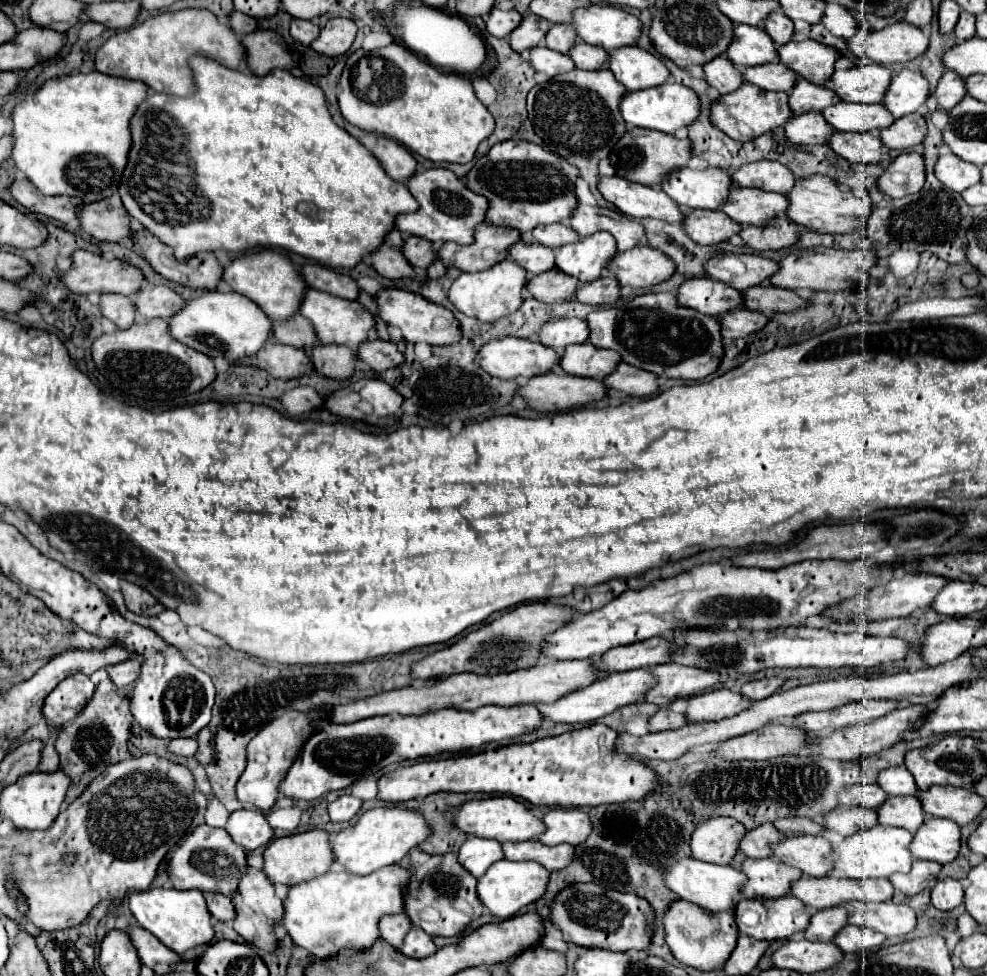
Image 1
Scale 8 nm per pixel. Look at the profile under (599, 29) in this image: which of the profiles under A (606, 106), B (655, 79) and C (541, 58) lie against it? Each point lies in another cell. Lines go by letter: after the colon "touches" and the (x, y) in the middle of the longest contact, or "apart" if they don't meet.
A: apart
B: touches (621, 46)
C: apart

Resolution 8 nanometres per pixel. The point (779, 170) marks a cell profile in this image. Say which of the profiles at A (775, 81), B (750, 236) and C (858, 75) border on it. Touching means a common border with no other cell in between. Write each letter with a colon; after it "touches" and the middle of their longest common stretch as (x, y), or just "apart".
A: apart
B: apart
C: apart

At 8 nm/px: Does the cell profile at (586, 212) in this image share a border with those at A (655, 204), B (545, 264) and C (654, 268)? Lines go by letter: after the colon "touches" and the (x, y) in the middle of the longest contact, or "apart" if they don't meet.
A: touches (626, 214)
B: apart
C: touches (631, 248)

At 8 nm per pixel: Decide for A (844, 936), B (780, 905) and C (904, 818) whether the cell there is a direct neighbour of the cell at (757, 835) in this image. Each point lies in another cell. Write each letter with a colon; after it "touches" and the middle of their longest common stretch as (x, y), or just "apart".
A: apart
B: apart
C: apart

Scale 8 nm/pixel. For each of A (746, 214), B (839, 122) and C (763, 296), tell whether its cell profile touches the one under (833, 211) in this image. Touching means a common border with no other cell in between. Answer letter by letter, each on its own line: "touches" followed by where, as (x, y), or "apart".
A: touches (788, 203)
B: apart
C: apart

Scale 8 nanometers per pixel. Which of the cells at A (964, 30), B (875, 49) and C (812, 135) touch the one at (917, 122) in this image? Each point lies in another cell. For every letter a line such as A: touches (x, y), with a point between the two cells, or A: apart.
A: apart
B: apart
C: apart

